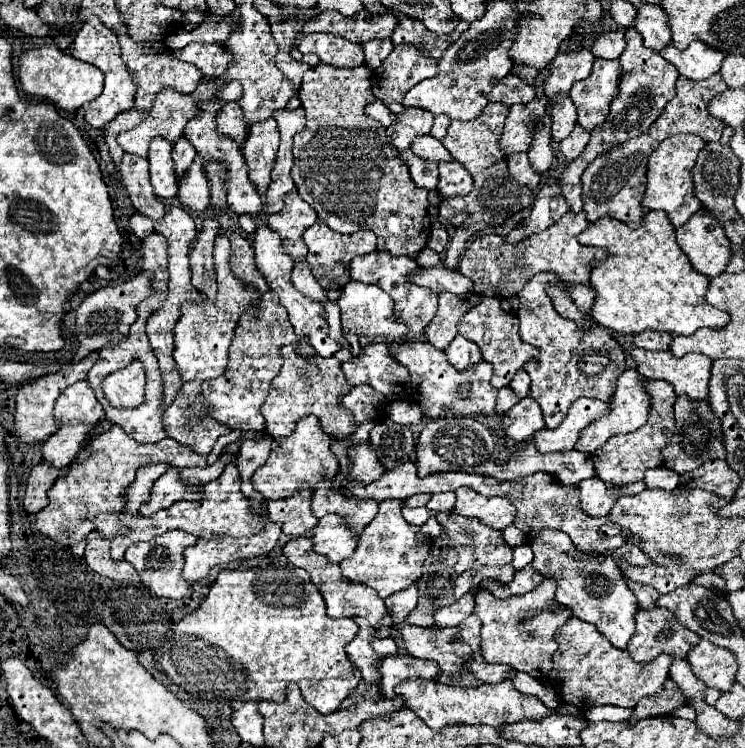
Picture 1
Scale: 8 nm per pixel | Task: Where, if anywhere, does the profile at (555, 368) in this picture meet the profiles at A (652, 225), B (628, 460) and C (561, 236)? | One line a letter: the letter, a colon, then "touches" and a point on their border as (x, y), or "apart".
A: touches (603, 327)
B: apart
C: touches (537, 274)

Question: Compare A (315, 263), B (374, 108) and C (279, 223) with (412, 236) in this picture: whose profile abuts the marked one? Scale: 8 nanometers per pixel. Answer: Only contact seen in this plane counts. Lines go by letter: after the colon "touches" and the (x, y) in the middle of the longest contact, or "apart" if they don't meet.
A: touches (350, 233)
B: touches (370, 117)
C: touches (307, 202)

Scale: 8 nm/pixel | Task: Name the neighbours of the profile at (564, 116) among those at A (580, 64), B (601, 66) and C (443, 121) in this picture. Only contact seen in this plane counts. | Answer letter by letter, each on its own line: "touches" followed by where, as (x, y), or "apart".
A: touches (557, 94)
B: touches (574, 106)
C: apart

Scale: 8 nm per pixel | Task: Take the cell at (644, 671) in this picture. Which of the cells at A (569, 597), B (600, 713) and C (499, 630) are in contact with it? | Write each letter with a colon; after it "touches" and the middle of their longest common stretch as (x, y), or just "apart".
A: touches (599, 632)
B: touches (608, 704)
C: touches (557, 646)

